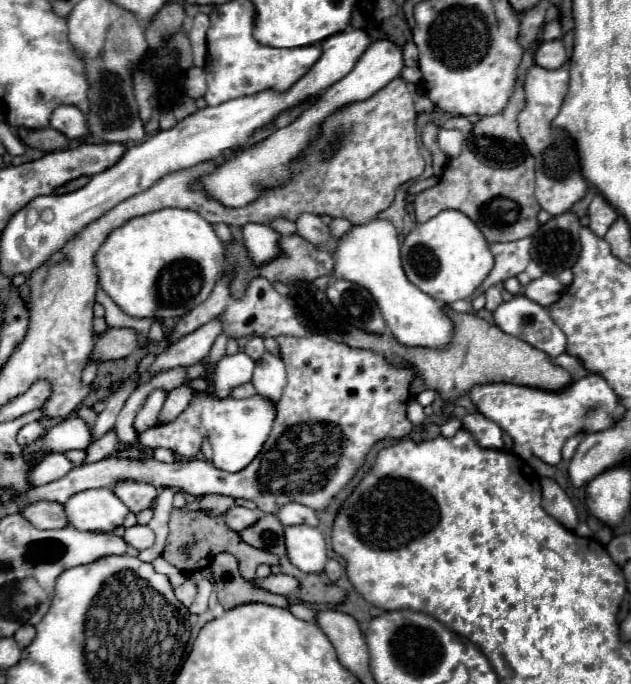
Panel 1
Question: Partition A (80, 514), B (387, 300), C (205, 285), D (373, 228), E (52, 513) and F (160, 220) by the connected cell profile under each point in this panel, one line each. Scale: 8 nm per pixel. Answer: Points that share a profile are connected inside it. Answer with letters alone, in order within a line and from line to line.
A
B D
C F
E

